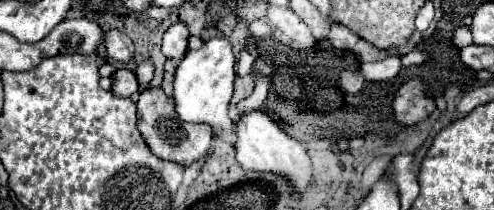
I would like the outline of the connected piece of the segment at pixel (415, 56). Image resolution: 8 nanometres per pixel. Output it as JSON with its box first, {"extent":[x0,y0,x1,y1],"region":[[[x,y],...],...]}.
{"extent":[400,50,432,67],"region":[[[414,50],[400,58],[400,61],[403,67],[408,67],[411,65],[421,65],[431,58],[432,56],[426,52]]]}

